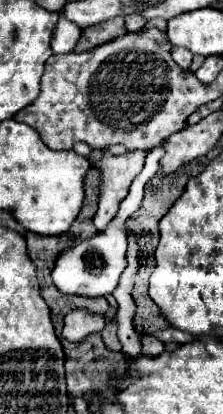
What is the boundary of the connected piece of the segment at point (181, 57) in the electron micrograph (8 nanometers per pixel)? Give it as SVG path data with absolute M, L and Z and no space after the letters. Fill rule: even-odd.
M172 48L172 58L174 58L174 62L176 62L180 68L184 68L184 70L190 68L192 56L194 56L194 54L192 54L190 50L186 50L186 48Z

